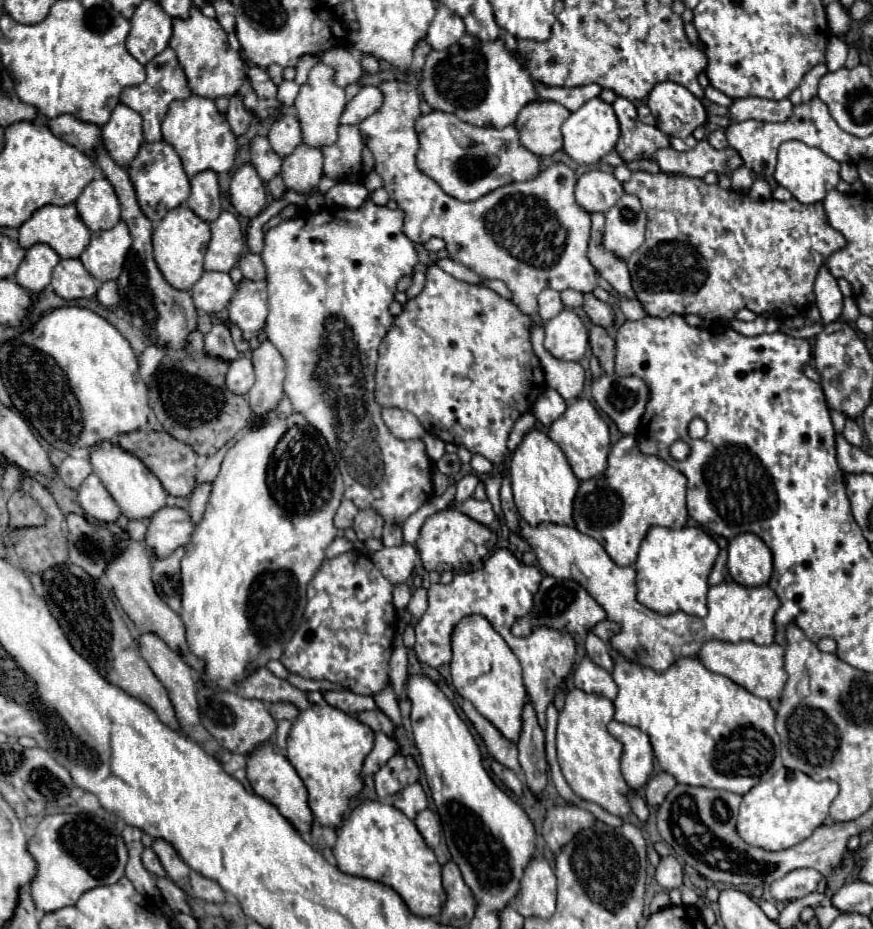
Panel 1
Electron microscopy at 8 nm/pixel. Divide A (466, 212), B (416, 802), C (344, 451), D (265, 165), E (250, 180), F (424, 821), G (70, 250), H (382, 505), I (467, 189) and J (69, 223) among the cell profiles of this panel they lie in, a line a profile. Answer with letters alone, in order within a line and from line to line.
A
B
C H
D
E
F
G J
I

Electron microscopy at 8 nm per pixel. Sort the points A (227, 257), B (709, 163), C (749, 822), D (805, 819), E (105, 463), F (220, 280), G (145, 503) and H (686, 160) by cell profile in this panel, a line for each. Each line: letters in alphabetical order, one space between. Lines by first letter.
A
B H
C D
E G
F

